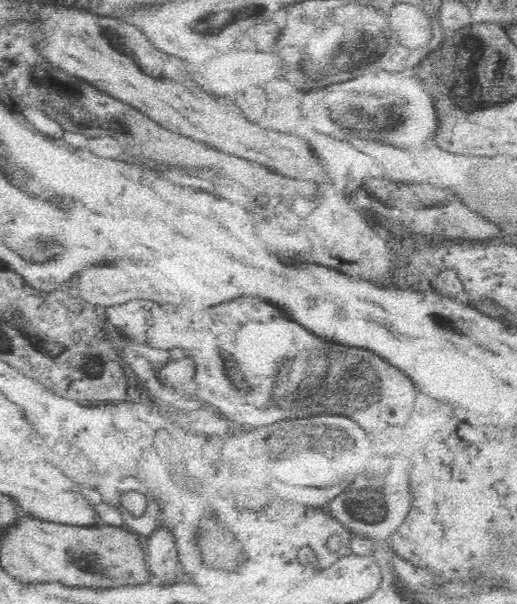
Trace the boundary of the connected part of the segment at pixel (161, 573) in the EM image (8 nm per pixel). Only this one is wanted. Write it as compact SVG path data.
M162 528L162 530L156 530L156 532L154 532L152 536L150 536L150 546L148 546L148 548L145 548L145 551L147 557L146 563L148 564L148 569L154 575L154 578L156 580L160 580L160 582L162 582L162 580L174 580L174 582L170 582L170 583L175 583L176 581L185 578L184 563L181 561L180 554L178 554L177 543L175 542L174 536L169 532L169 529Z

